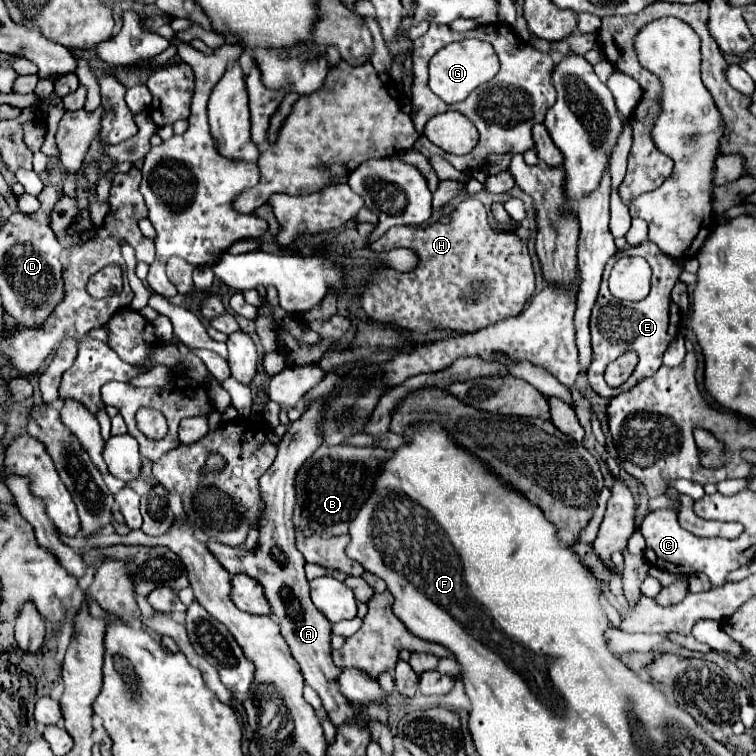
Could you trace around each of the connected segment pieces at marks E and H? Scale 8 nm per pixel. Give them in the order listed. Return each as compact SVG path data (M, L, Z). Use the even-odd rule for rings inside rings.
M644 242L644 244L636 246L636 248L624 248L624 250L620 250L618 254L616 254L616 258L612 258L612 260L606 264L606 268L604 268L604 276L602 276L602 284L600 284L600 294L598 294L598 298L596 298L596 306L592 308L592 316L590 316L592 362L590 362L590 366L588 366L588 380L590 380L590 386L594 388L594 392L598 392L600 396L606 396L606 398L618 396L618 394L622 394L622 392L634 388L636 382L638 382L642 376L652 376L652 374L662 366L662 354L664 354L664 350L666 350L668 344L670 344L670 334L668 334L670 316L672 316L672 312L670 312L670 308L672 308L670 292L672 292L672 288L674 288L674 284L676 284L676 280L678 280L678 276L680 276L680 272L682 272L682 270L680 270L670 258L666 258L666 256L658 250L658 246L652 244L652 242ZM618 254L622 254L622 256L642 256L642 258L650 260L650 268L652 268L652 288L650 288L650 294L648 294L642 302L624 302L624 300L618 300L618 298L614 298L614 296L610 294L610 290L608 290L608 274L610 274L612 266L614 266L616 260L618 260ZM626 350L638 352L640 362L638 362L638 366L634 368L634 372L630 374L630 380L626 380L626 382L624 382L622 386L618 386L618 388L612 388L612 386L608 386L606 380L604 380L604 370L606 370L606 366L608 366L612 360L616 360L616 358L618 358L620 354L624 354Z
M466 198L466 200L462 200L462 202L456 206L456 210L450 214L450 222L448 222L448 224L436 222L436 224L428 224L428 226L396 226L396 228L390 228L382 238L378 238L378 242L372 242L370 248L372 248L374 252L388 252L388 250L392 250L392 248L398 248L398 242L400 242L402 248L416 250L418 256L420 256L420 264L418 264L416 270L406 272L406 274L396 272L396 270L382 270L380 274L376 274L374 282L372 282L370 286L366 286L366 292L364 292L364 296L362 296L362 308L366 310L366 314L368 314L370 318L384 320L384 322L392 322L392 324L398 324L398 326L402 326L402 328L416 330L416 332L420 332L420 334L434 332L434 330L448 330L448 328L452 328L452 330L462 330L462 332L476 332L476 330L482 330L484 326L492 326L492 324L496 324L496 322L500 322L500 320L504 320L504 318L518 316L518 314L524 310L528 298L534 294L536 280L534 280L534 268L532 268L532 260L530 260L530 256L528 256L528 248L524 246L524 242L522 242L514 232L496 232L496 230L492 230L490 224L488 224L488 218L486 218L486 210L484 210L482 202L476 200L476 198Z

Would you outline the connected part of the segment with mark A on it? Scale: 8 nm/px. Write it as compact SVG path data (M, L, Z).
M312 400L300 420L292 422L288 432L284 434L282 442L278 444L278 456L274 464L262 474L260 478L260 494L264 508L260 510L260 536L258 536L258 548L246 550L242 546L230 548L218 542L208 542L208 548L212 554L220 560L220 564L234 576L234 574L248 574L250 578L258 580L264 588L266 600L272 606L274 616L282 624L282 636L290 646L292 656L302 668L304 680L308 686L312 686L318 696L322 698L322 706L328 712L328 718L334 726L352 722L356 718L356 712L336 686L336 676L340 674L340 668L334 666L330 656L330 622L328 618L312 604L310 600L310 588L304 574L304 558L296 548L296 532L292 524L292 508L294 508L294 476L300 468L300 462L304 462L312 450L316 450L324 438L320 434L320 422L324 418L326 400Z

